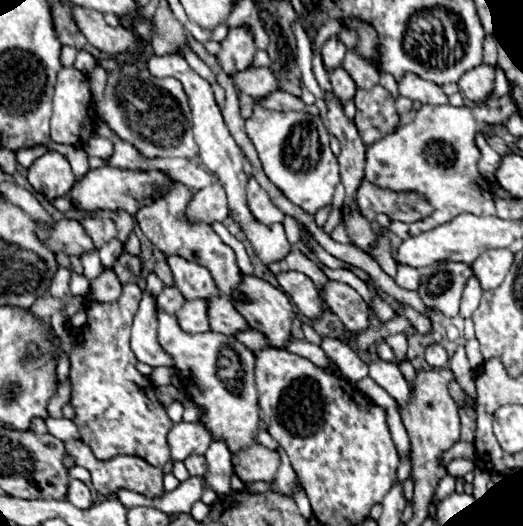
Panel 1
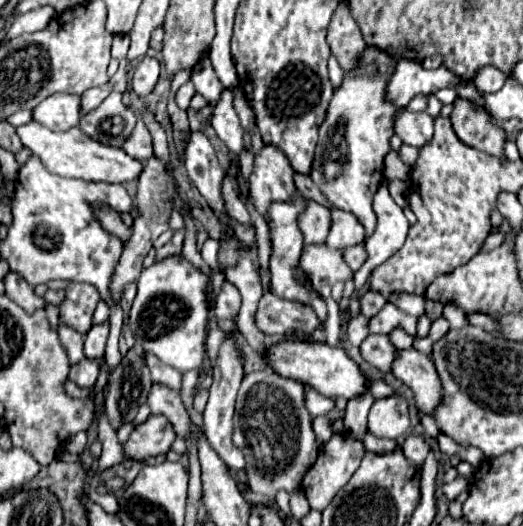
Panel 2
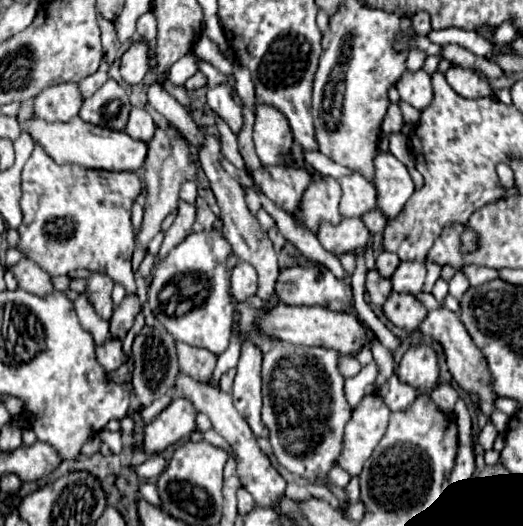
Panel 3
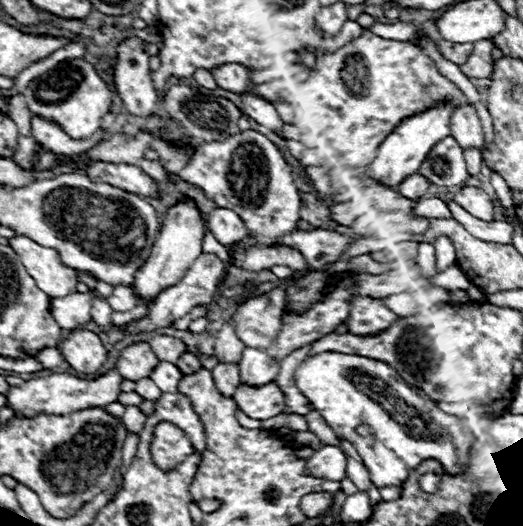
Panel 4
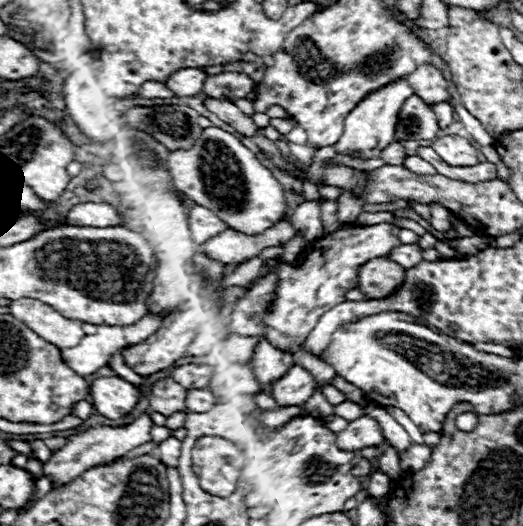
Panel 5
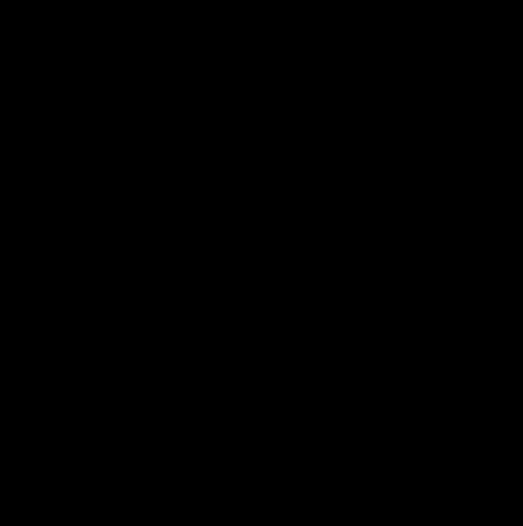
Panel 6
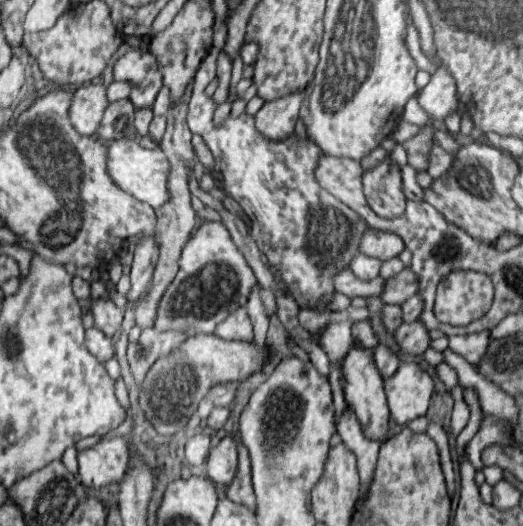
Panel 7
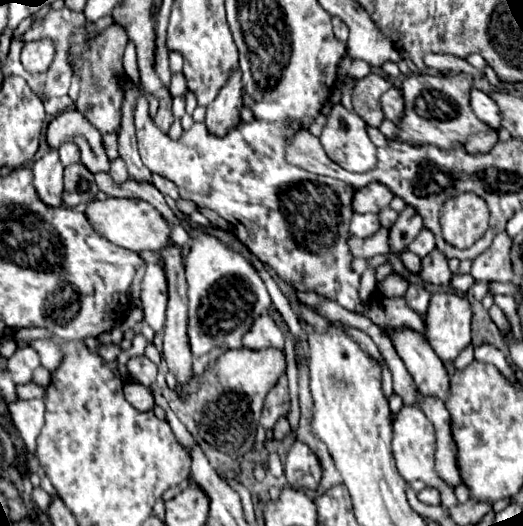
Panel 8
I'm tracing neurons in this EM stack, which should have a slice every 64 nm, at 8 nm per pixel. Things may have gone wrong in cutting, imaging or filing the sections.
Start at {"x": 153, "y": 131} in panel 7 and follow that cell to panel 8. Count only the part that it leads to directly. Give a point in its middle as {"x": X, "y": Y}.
{"x": 119, "y": 171}

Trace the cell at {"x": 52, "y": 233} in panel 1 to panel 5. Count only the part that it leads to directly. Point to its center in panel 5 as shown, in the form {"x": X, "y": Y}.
{"x": 96, "y": 446}

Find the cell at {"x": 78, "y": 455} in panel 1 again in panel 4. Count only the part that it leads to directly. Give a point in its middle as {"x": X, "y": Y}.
{"x": 313, "y": 505}

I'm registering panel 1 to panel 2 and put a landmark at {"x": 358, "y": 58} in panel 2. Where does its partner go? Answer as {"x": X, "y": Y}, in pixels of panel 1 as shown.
{"x": 266, "y": 471}

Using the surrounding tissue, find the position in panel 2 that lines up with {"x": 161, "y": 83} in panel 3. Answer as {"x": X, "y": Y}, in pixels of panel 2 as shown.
{"x": 165, "y": 102}

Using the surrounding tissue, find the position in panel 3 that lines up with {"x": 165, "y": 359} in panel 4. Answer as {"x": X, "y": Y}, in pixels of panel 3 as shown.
{"x": 396, "y": 285}

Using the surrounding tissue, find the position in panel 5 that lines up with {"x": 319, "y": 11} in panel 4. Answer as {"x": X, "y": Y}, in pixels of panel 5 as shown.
{"x": 257, "y": 3}

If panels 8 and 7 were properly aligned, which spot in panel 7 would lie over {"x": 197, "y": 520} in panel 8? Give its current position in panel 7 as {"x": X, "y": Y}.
{"x": 106, "y": 477}

